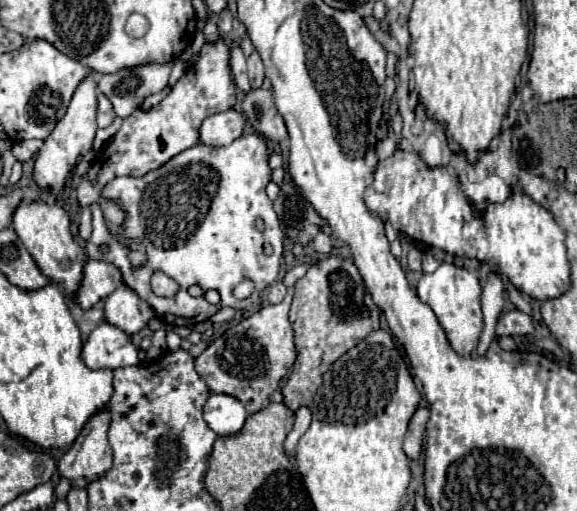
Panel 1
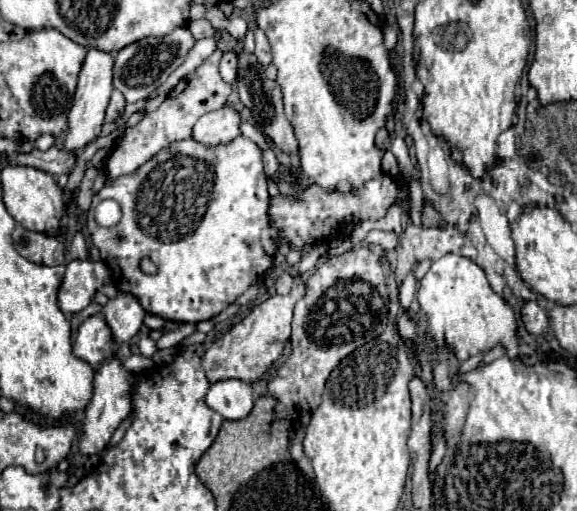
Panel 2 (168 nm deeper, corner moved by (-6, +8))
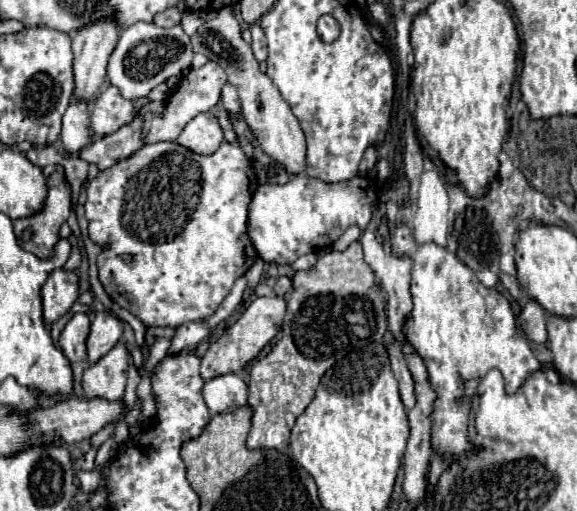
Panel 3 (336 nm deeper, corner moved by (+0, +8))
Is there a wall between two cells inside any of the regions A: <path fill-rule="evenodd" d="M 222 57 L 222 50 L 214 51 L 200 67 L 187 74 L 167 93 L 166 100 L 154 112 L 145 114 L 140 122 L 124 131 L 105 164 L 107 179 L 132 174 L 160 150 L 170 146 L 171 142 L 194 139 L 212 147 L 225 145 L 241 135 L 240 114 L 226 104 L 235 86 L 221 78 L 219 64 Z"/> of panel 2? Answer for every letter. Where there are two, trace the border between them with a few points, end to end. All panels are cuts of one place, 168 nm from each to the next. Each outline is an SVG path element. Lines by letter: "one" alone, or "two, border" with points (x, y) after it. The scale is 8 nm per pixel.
A: two, border (225, 104), (204, 113), (193, 124), (191, 130), (192, 138)

